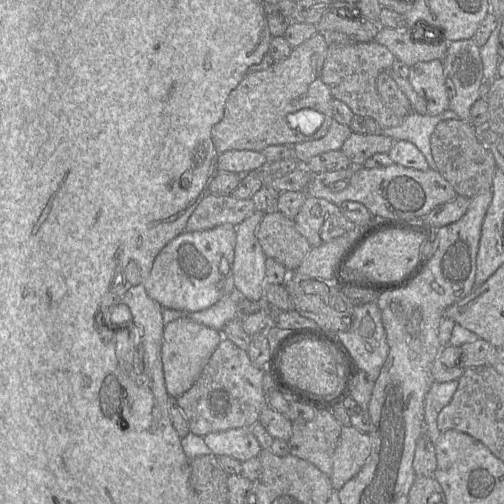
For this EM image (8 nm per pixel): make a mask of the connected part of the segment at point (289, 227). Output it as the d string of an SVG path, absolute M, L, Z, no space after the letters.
M277 210L264 214L256 236L265 256L282 264L289 273L299 267L312 249L307 239L297 231L294 220Z

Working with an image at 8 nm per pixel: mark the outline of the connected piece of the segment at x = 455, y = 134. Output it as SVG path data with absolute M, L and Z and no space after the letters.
M449 119L439 122L430 138L436 170L456 191L457 195L472 198L492 186L496 163L492 152L477 136L477 128L469 121Z

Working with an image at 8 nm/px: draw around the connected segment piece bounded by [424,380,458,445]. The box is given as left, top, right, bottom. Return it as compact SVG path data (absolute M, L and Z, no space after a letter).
M458 380L449 382L433 382L425 397L425 433L428 435L434 445L442 434L442 431L439 430L437 425L438 415L443 407L445 407L450 402L457 388Z

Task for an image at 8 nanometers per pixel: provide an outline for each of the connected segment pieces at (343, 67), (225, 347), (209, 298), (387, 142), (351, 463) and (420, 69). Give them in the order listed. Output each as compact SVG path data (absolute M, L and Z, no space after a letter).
M375 41L330 42L321 79L329 88L333 98L344 102L355 115L374 119L380 129L396 127L401 124L404 117L395 115L385 106L376 88L378 75L387 69L391 69L395 60L395 56L387 47Z
M222 338L193 386L176 398L189 431L204 437L212 432L251 428L258 423L260 413L268 406L262 388L264 374L264 368L252 364L247 351Z
M221 225L209 230L184 231L158 253L145 281L148 296L163 308L197 312L234 293L233 260L235 226Z
M352 132L340 150L349 159L351 167L362 167L374 154L388 153L394 142L391 137L380 133L365 135Z
M351 425L342 427L333 456L330 481L338 491L354 477L368 460L372 450L368 433Z
M432 60L410 66L407 80L415 92L426 101L427 114L436 116L449 109L443 62Z

